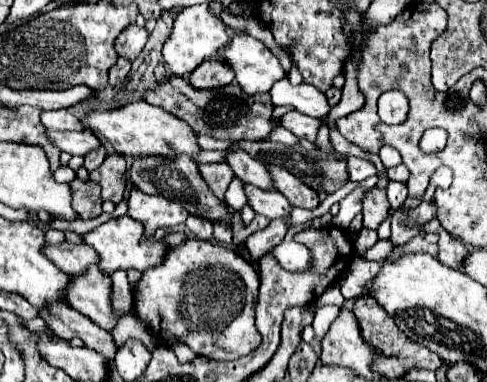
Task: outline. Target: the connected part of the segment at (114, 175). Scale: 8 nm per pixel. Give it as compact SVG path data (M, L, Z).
M120 154L108 156L94 174L90 172L90 180L102 186L102 199L118 204L123 200L126 189L126 160Z

